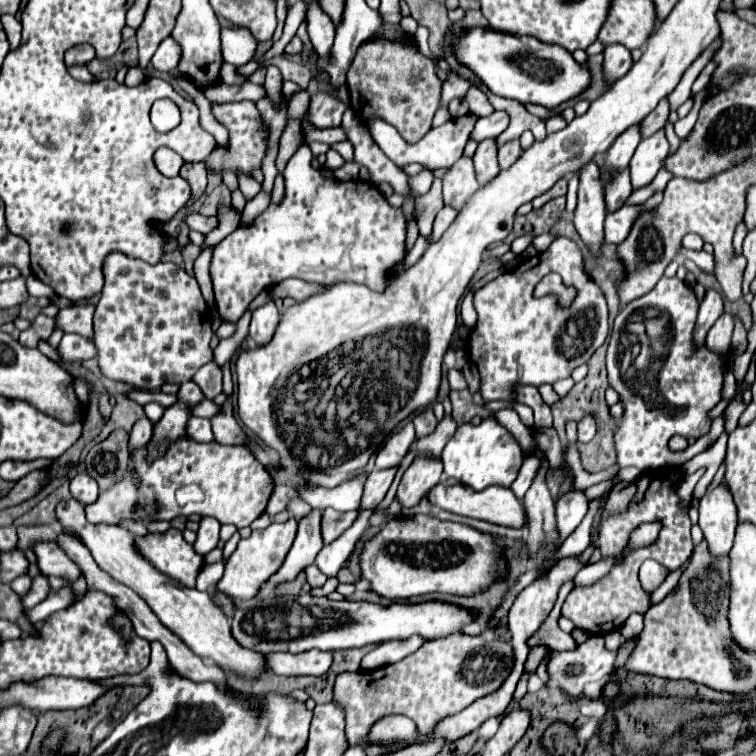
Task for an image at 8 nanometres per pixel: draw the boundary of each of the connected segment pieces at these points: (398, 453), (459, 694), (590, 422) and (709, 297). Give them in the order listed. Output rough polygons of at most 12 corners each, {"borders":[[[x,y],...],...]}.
{"borders":[[[412,421],[392,431],[376,451],[376,469],[396,467],[412,439]],[[454,633],[340,675],[350,745],[390,713],[428,735],[496,691],[510,643]],[[592,417],[578,423],[578,443],[588,443],[596,435]],[[706,289],[694,329],[696,345],[704,345],[708,329],[724,313],[724,299]]]}

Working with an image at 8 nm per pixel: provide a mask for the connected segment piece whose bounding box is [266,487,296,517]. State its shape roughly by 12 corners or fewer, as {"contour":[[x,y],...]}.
{"contour":[[274,487],[266,513],[274,517],[296,497],[288,487]]}

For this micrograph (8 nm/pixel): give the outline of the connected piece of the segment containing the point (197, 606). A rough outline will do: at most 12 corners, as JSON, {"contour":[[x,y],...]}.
{"contour":[[60,501],[62,531],[138,593],[198,657],[252,679],[260,653],[232,639],[210,595],[152,567],[136,537]]}

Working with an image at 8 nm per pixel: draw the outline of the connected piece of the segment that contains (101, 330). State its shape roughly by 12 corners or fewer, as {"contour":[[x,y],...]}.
{"contour":[[112,253],[92,341],[108,379],[190,381],[210,311],[176,263]]}

